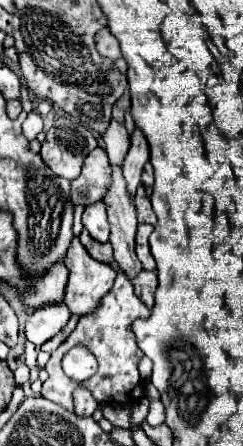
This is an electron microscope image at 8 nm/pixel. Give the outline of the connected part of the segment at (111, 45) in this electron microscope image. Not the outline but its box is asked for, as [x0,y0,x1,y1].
[95,28,121,60]

